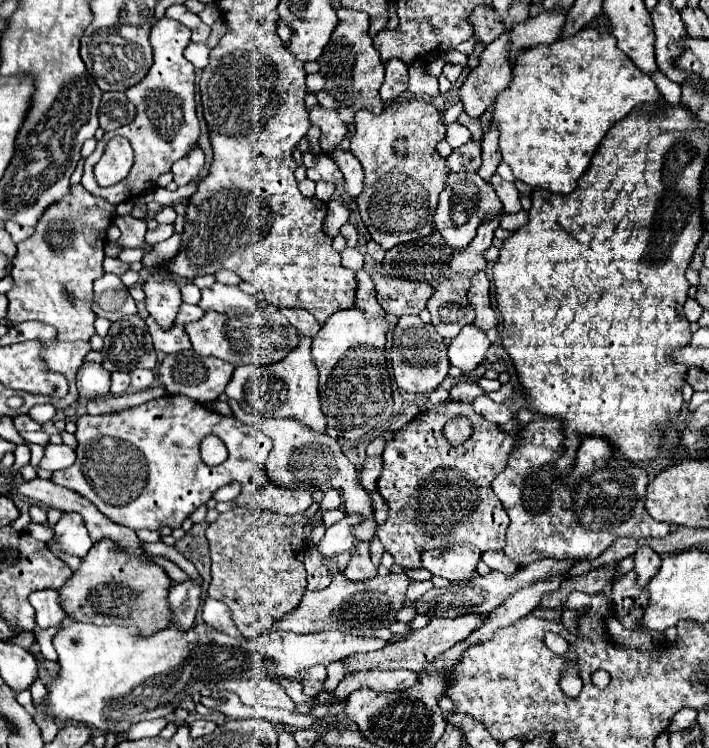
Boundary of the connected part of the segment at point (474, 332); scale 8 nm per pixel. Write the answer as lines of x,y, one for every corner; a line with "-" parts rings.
469,324
469,326
463,326
461,332
451,340
447,356
449,356
451,366
457,366
463,374
467,374
483,362
489,346
491,342
487,340
485,332

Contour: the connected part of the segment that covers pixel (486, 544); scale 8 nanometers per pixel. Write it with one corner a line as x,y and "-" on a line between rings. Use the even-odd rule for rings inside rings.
445,400
445,402
437,404
437,406
431,406
429,410
419,412
407,426
403,426
403,428
397,432
397,440
387,442
385,452
383,452
383,474
381,474
381,480
379,480
379,494
385,498
385,502
387,502
387,506
389,506
389,516
387,516
387,520
377,528
377,538
381,540
381,544
385,546
385,550
393,554
393,558
395,558
395,562
397,562
399,566
403,566
403,568
421,568
421,552
423,552
423,550
433,550
433,548
445,550
445,548
451,548
453,544
461,544
461,542
469,542
469,544
477,546
481,552
487,552
487,550
503,550
503,548
505,548
505,532
507,532
507,528
509,528
509,516
507,516
507,512
503,510
503,506
501,506
499,498
495,496
495,492
491,490
491,480
505,468
505,464
507,464
507,460
509,460
509,454
511,454
511,450
515,448
515,444
517,444
519,438
521,438
521,434
509,436
509,434
501,432
501,428
499,428
497,424
493,424
493,422
485,420
483,416
479,416
479,414
473,410
471,404
455,402
455,400
-
459,416
465,416
467,420
471,420
471,430
473,430
473,434
471,434
471,438
469,438
467,442
463,442
463,444
459,444
459,446
451,446
451,444
447,442
445,434
443,434
443,426
445,426
449,420
459,418

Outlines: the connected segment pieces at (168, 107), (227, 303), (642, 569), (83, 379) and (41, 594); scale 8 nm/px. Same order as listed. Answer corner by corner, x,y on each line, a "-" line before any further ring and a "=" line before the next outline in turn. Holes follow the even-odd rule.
161,18
153,30
151,30
151,46
155,54
155,62
149,70
149,74
133,88
129,88
125,94
133,104
137,106
137,116
131,124
105,132
105,136
97,142
95,152
85,160
85,174
83,174
83,186
95,194
103,196
111,204
121,204
125,200
131,200
139,196
141,192
153,190
157,186
157,178
165,172
171,170
173,162
183,158
187,152
197,146
199,140
199,120
195,114
195,66
183,56
185,46
191,42
191,30
171,18
-
113,136
125,136
135,152
135,164
127,178
123,178
119,184
111,188
95,188
95,178
93,178
93,166
103,154
105,144
=
215,282
209,288
203,288
199,300
199,308
203,308
205,312
213,310
221,314
225,314
231,308
251,308
253,304
255,304
253,296
245,294
237,286
225,286
219,282
=
641,546
635,552
635,572
637,572
637,584
641,588
647,586
647,582
657,574
657,570
661,568
661,556
657,552
653,552
649,546
=
85,362
77,372
77,388
81,398
107,396
111,386
111,374
95,362
=
37,590
29,596
31,606
37,610
37,626
51,628
67,618
57,600
57,590

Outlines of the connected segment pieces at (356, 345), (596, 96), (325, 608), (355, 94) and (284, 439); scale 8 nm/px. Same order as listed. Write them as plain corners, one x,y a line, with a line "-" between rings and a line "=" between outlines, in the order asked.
351,308
333,314
313,336
311,356
319,370
321,410
327,418
327,426
335,428
347,440
359,440
373,430
385,432
385,428
389,428
389,424
393,422
395,412
393,412
393,396
391,396
387,358
385,358
385,340
387,340
385,334
389,328
391,326
383,318
369,320
361,310
=
583,28
571,38
561,38
547,46
533,46
517,56
511,84
497,96
493,104
493,118
499,124
499,146
503,160
511,166
517,180
531,190
549,190
557,194
571,194
577,178
589,168
591,156
601,144
609,128
629,116
635,108
661,102
661,92
655,82
641,72
615,44
609,32
=
343,574
335,576
333,582
317,592
305,592
305,596
301,598
301,604
297,608
293,608
293,612
287,612
281,620
277,620
277,624
273,628
269,628
265,634
269,632
277,632
277,630
289,630
295,634
311,634
311,632
325,632
325,630
341,630
347,634
355,634
355,636
371,636
375,628
387,626
391,622
395,622
395,612
399,608
403,608
403,600
405,600
405,590
411,582
407,580
405,574
389,574
389,576
375,576
371,580
363,580
363,582
349,582
345,580
=
337,10
339,26
335,28
331,42
325,46
323,54
317,58
321,66
321,74
325,76
325,90
335,96
341,106
353,108
353,112
367,108
373,114
383,112
383,102
379,98
379,88
383,84
385,66
379,60
379,52
373,48
373,40
369,38
369,16
365,12
353,10
=
271,418
261,428
263,434
267,434
273,440
273,450
269,452
269,458
265,462
265,472
269,480
275,486
281,488
301,488
301,490
321,490
327,492
335,488
343,492
343,508
347,514
357,514
363,518
361,524
353,526
355,544
359,542
371,542
375,538
377,522
373,518
373,502
369,492
359,484
355,466
343,456
337,440
329,438
327,434
313,432
305,428
297,420
277,420

